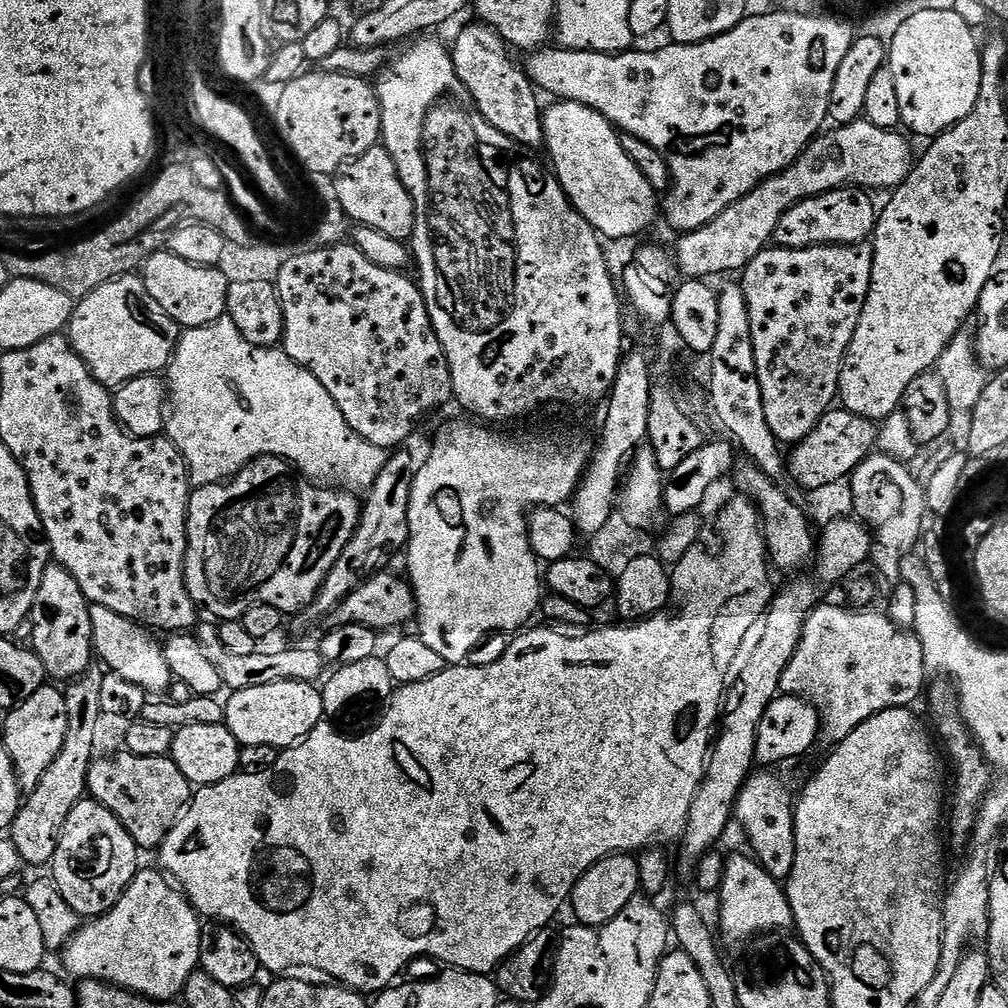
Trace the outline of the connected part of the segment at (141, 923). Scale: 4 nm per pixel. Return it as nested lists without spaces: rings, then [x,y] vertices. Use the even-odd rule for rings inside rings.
[[[155,867],[153,868],[148,868],[145,872],[144,869],[137,871],[135,878],[130,882],[130,886],[122,894],[122,898],[118,898],[116,905],[104,916],[89,919],[81,927],[80,931],[74,933],[70,938],[70,942],[62,949],[64,968],[69,972],[69,974],[67,973],[69,977],[76,976],[75,979],[77,981],[103,980],[106,984],[115,984],[118,988],[127,988],[129,992],[137,992],[138,995],[146,996],[150,1000],[172,1000],[183,993],[186,982],[192,977],[193,972],[197,971],[200,963],[200,930],[202,920],[183,891],[163,871],[157,870]]]

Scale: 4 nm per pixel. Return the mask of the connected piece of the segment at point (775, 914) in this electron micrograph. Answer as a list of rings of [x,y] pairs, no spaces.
[[[729,855],[725,859],[724,881],[718,899],[720,899],[718,932],[732,944],[740,944],[748,939],[751,941],[761,934],[776,934],[793,927],[792,907],[788,901],[787,891],[782,887],[781,881],[775,880],[751,855]]]

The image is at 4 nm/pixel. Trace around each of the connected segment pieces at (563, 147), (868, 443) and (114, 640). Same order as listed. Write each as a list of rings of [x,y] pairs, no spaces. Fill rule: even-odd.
[[[572,100],[556,102],[552,109],[543,113],[544,144],[552,155],[551,167],[554,175],[564,187],[568,201],[590,222],[598,234],[609,236],[612,240],[624,240],[627,236],[636,236],[655,216],[658,216],[658,193],[646,182],[642,170],[630,162],[626,150],[622,150],[621,133],[602,114],[593,108],[576,104]]]
[[[829,410],[825,412],[821,420],[816,423],[814,428],[806,434],[803,440],[799,441],[792,449],[792,460],[787,461],[786,468],[798,483],[804,487],[804,490],[811,490],[816,487],[826,486],[836,481],[843,481],[845,478],[851,477],[857,467],[873,451],[878,442],[878,428],[875,423],[866,418],[862,418],[853,412],[843,410]]]
[[[97,604],[90,607],[90,622],[92,623],[92,647],[95,655],[108,663],[113,672],[122,674],[124,678],[143,688],[145,693],[167,693],[169,684],[174,677],[166,662],[163,643],[155,640],[149,629],[122,614],[114,614],[114,610],[106,610],[106,606]]]

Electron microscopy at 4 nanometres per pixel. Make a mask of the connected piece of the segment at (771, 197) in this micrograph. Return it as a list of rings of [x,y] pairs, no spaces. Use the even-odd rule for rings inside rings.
[[[863,118],[835,129],[833,136],[821,135],[812,141],[810,147],[801,154],[788,168],[784,168],[777,176],[769,176],[754,190],[750,190],[738,202],[726,206],[710,223],[693,232],[685,232],[679,237],[676,248],[674,247],[674,263],[679,275],[684,278],[713,278],[723,272],[743,273],[744,267],[769,247],[772,234],[778,224],[778,218],[798,202],[811,196],[828,192],[831,188],[842,188],[845,185],[856,185],[865,190],[872,188],[888,188],[895,190],[907,178],[912,170],[914,155],[908,149],[908,144],[896,130],[879,128]]]

